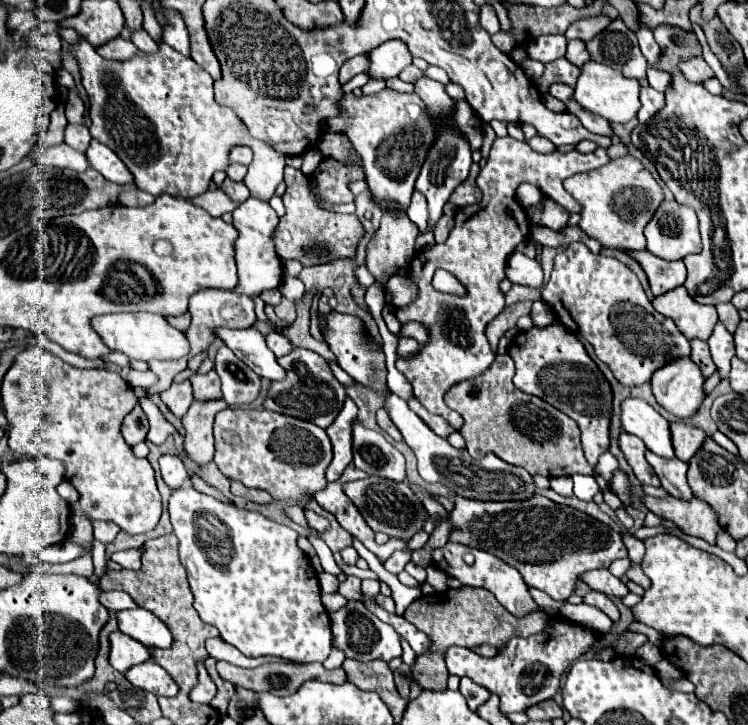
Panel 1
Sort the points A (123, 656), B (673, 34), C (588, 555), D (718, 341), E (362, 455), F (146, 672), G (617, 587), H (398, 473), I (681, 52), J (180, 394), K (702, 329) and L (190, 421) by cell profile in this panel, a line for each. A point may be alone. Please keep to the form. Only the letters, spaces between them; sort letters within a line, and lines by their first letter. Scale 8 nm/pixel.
A
B I
C
D
E H
F
G
J
K
L

